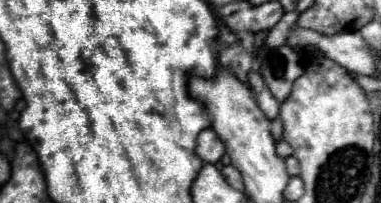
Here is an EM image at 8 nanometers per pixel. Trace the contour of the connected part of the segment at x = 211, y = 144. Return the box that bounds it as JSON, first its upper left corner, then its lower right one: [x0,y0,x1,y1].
[195,129,225,163]

